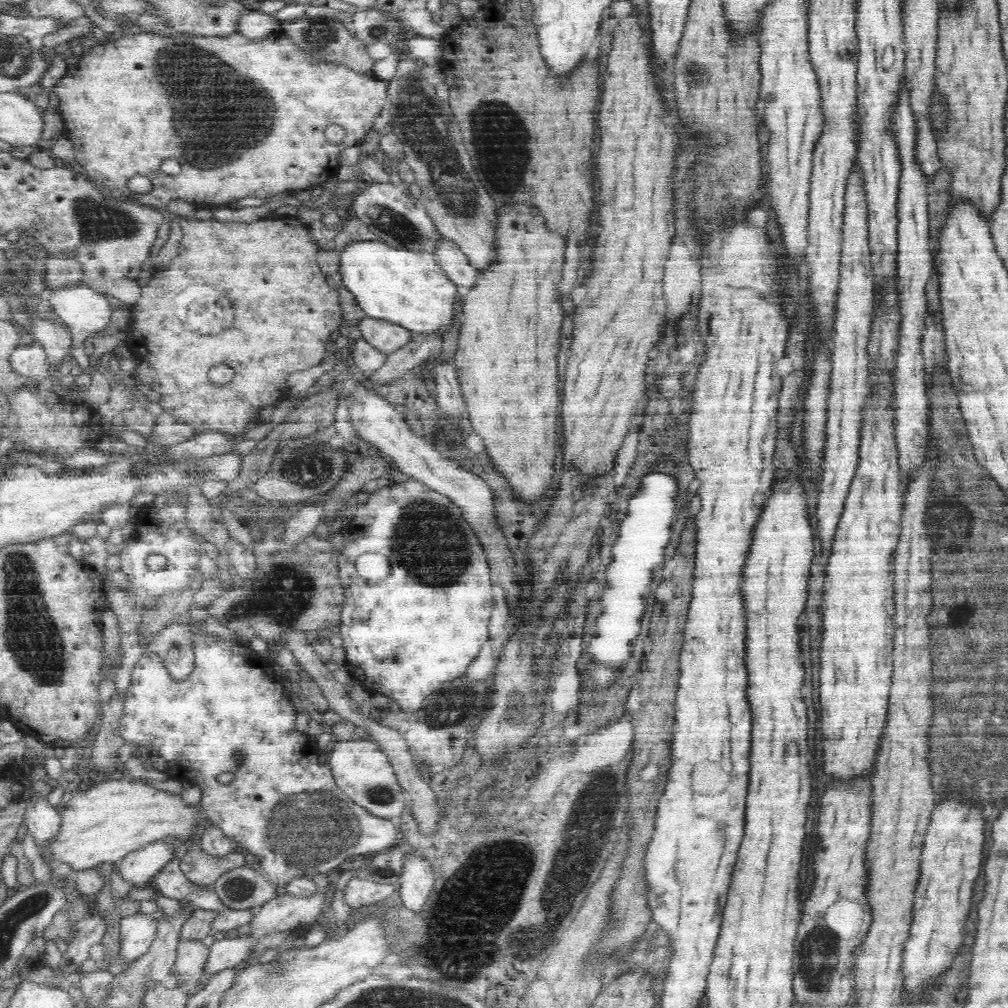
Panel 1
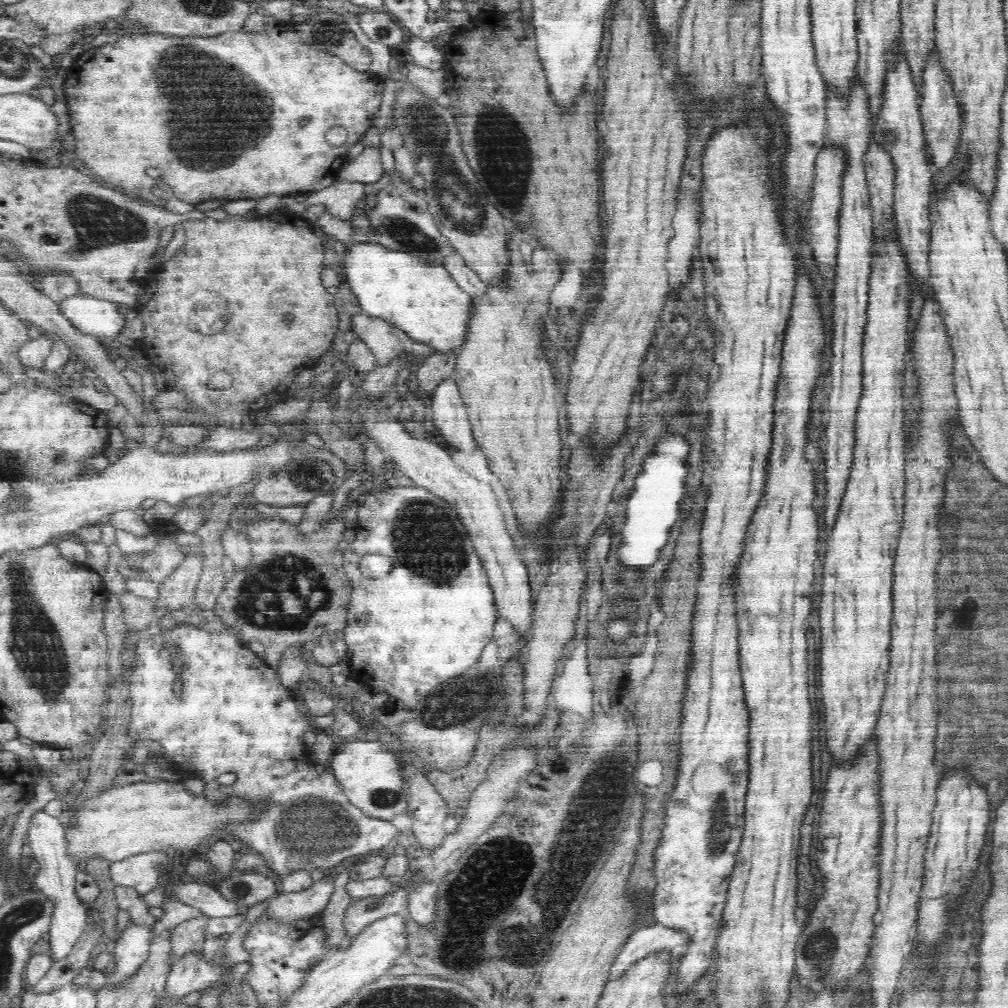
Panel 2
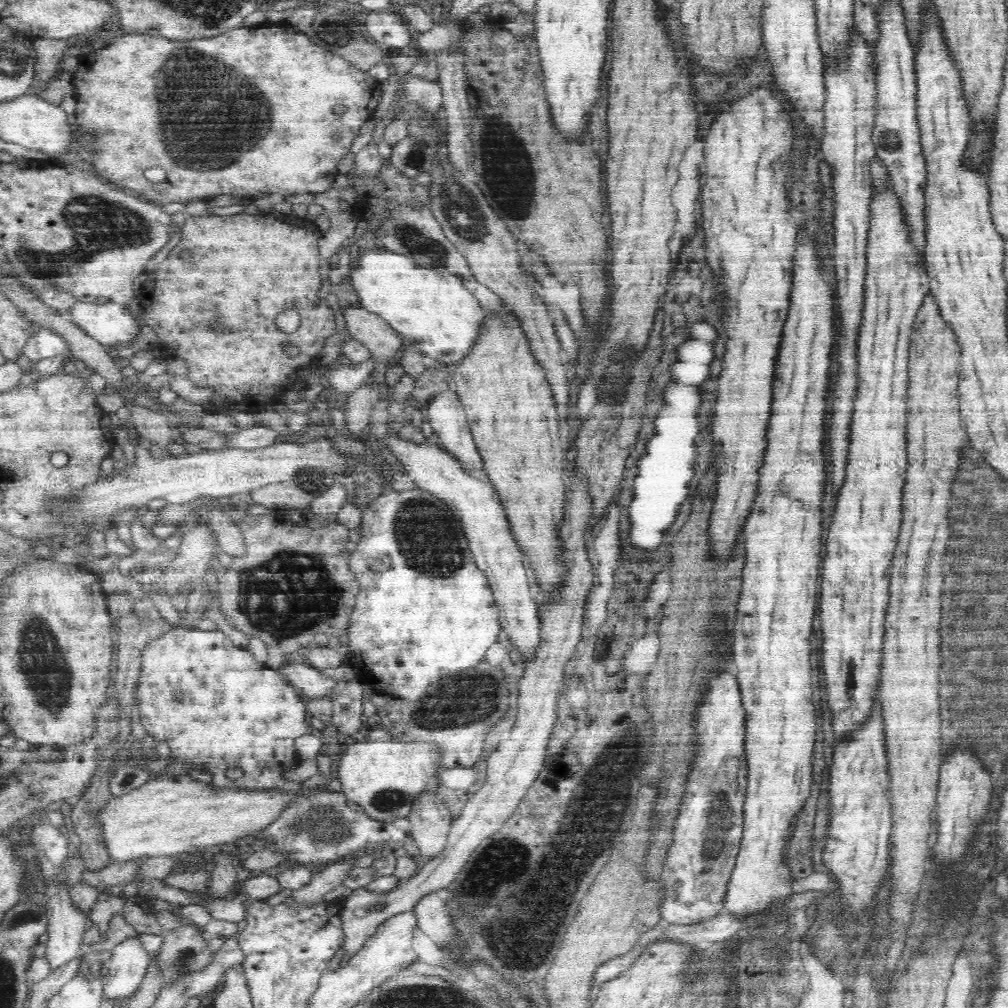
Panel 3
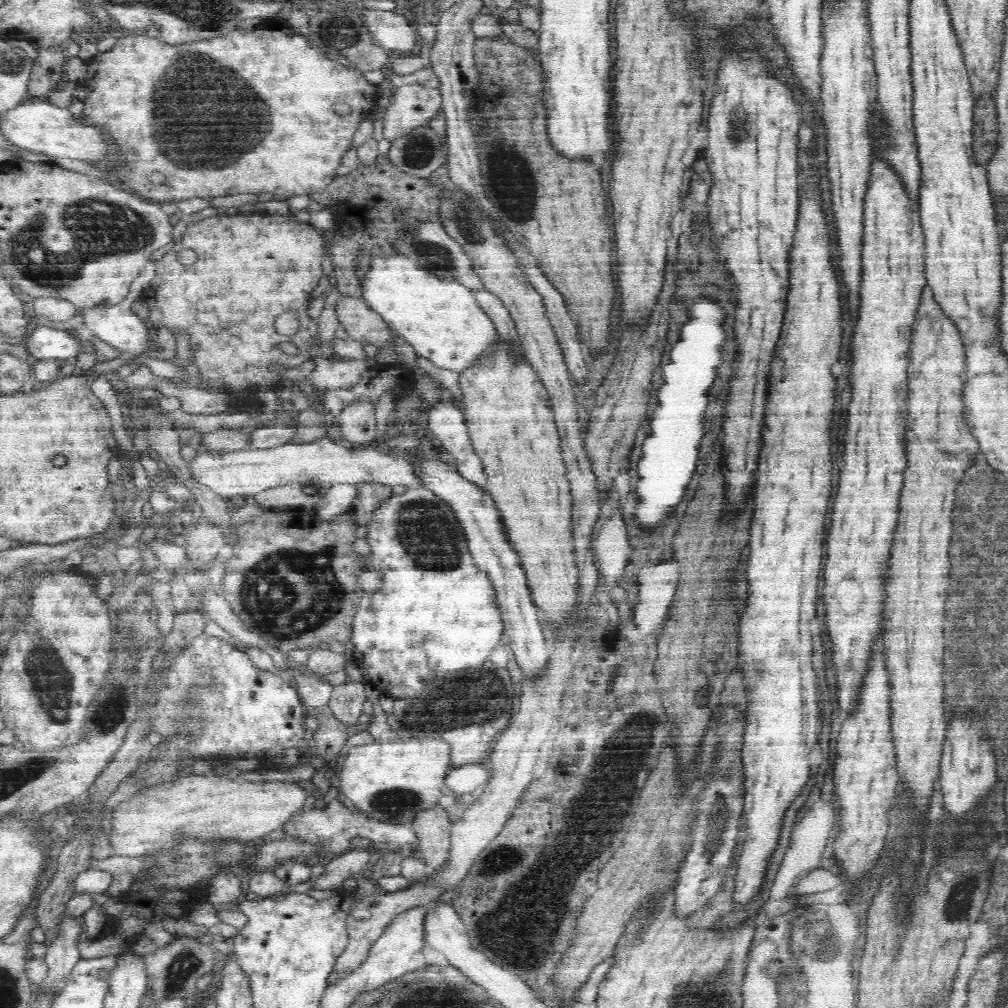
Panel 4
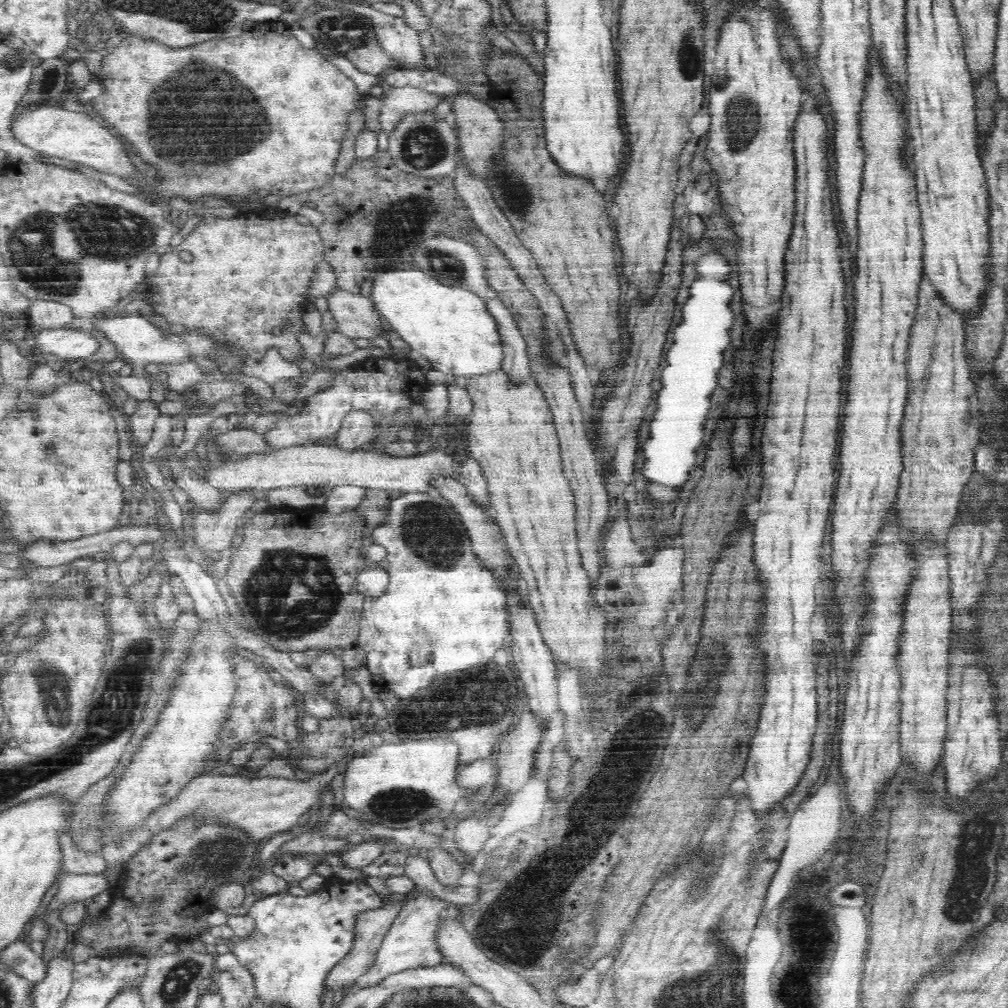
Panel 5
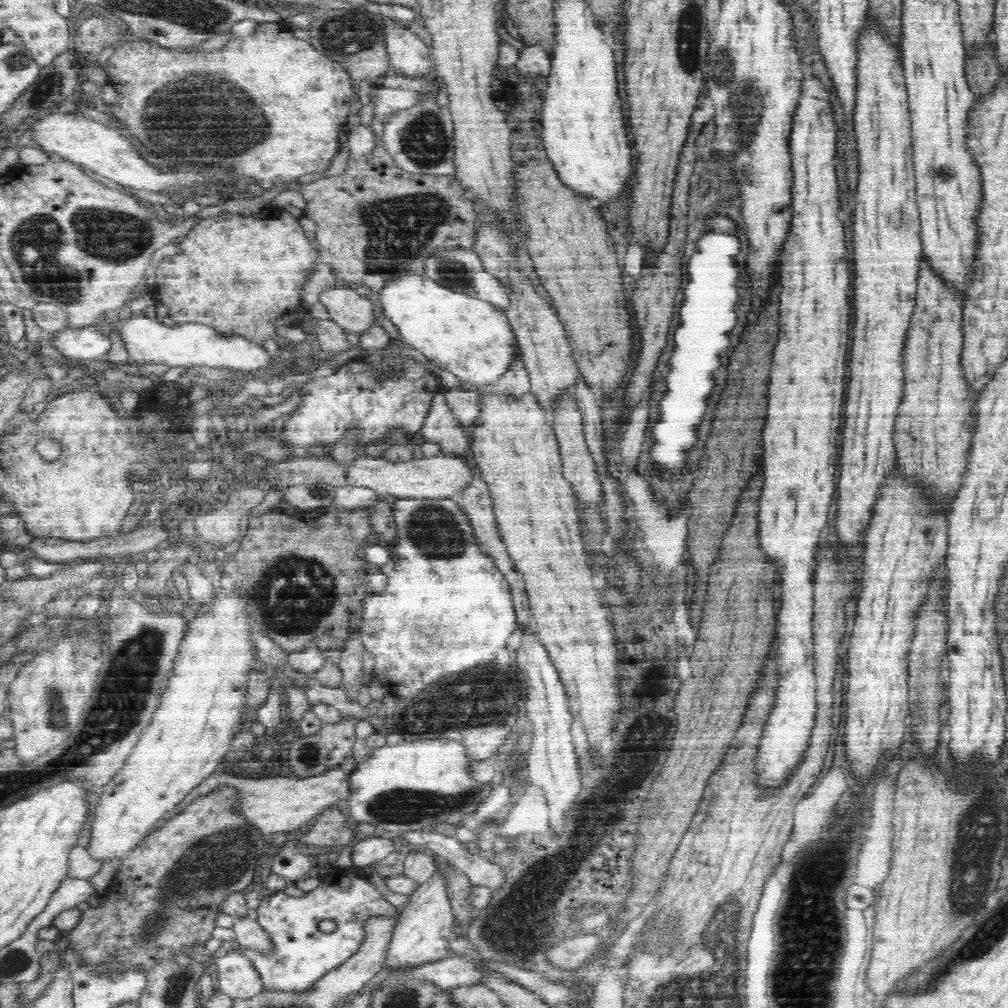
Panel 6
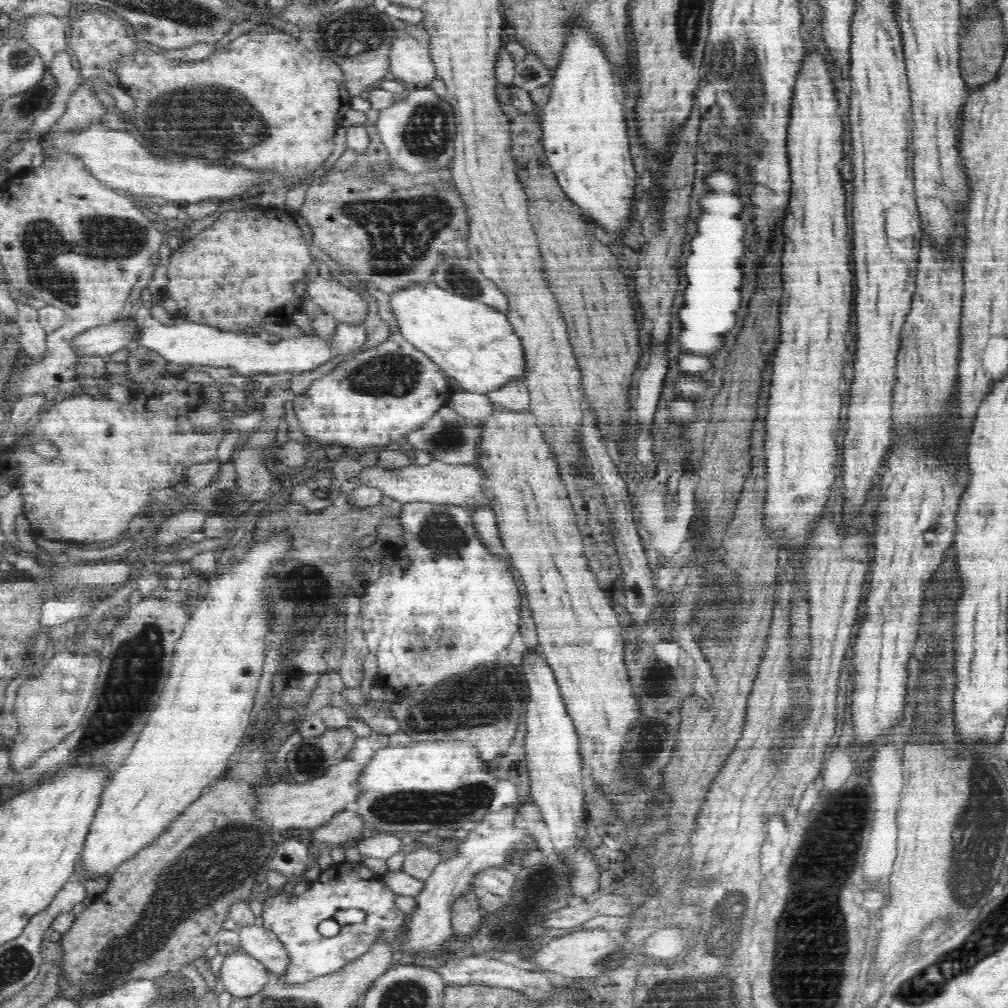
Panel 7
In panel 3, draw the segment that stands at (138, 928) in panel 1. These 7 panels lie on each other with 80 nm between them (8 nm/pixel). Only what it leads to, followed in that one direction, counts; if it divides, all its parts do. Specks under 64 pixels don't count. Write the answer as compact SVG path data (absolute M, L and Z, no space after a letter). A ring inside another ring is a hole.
M142 932L137 936L126 938L111 950L109 973L100 977L103 994L110 998L130 996L146 974L146 966L150 962L150 953L140 942Z

